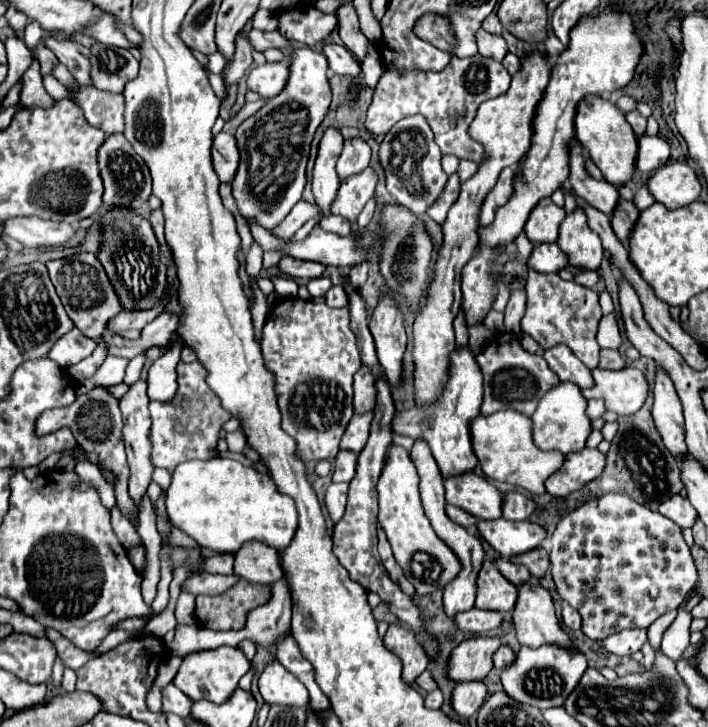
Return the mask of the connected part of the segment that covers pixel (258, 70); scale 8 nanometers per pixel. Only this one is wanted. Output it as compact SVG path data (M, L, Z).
M286 60L276 64L262 64L250 70L246 84L252 92L258 92L262 98L272 98L286 86Z

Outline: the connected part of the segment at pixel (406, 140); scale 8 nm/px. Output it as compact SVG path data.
M408 116L400 120L380 144L380 164L386 174L386 188L398 200L406 204L414 214L424 214L426 208L440 196L448 176L440 166L440 148L434 142L432 130L422 116Z

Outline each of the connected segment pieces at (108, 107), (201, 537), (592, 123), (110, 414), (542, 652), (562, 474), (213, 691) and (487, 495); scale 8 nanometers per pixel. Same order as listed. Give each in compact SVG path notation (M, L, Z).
M94 86L68 88L70 100L82 108L86 120L106 134L122 132L124 128L124 100L122 94L98 92Z
M230 458L212 460L186 460L172 472L172 482L164 490L166 514L170 524L188 534L198 546L216 552L238 552L248 540L260 540L272 548L290 544L298 514L294 500L282 496L266 472L242 466Z
M594 94L580 100L576 106L574 130L576 130L578 142L588 150L590 160L600 168L600 172L610 184L622 186L632 178L634 154L638 152L638 140L624 118L624 112L620 112L614 102L610 102L604 96L594 96Z
M104 386L92 388L90 392L82 394L76 398L74 404L64 406L64 408L52 408L42 412L42 416L36 418L34 424L34 434L36 436L44 436L50 434L54 430L58 430L60 426L66 426L72 430L72 434L76 436L78 444L86 450L86 452L96 452L100 456L100 464L108 470L112 470L116 474L116 500L118 500L118 508L128 516L130 512L136 512L134 502L130 500L128 492L126 492L126 480L130 476L128 470L128 460L126 460L126 452L124 452L124 440L122 440L122 414L118 408L118 398L114 398Z
M542 644L540 648L522 646L520 652L516 654L516 660L502 670L500 678L502 678L504 692L510 698L546 710L564 704L566 696L578 686L584 670L586 670L584 654L574 652L570 648L562 648L558 644Z
M584 448L582 452L570 452L566 464L546 480L546 492L558 498L582 488L584 484L596 480L606 464L606 456L600 450Z
M220 646L214 650L200 650L194 654L184 656L182 666L174 678L174 684L192 700L210 700L214 704L226 702L232 692L238 688L238 680L250 670L250 662L246 660L244 652L236 646Z
M476 472L450 476L446 482L446 502L458 506L480 520L502 517L502 492Z

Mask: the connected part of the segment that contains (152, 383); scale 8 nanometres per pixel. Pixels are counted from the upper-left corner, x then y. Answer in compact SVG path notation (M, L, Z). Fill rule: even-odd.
M182 340L172 344L172 348L160 356L148 370L148 396L150 400L168 402L176 396L178 382L176 382L176 364L180 362Z

